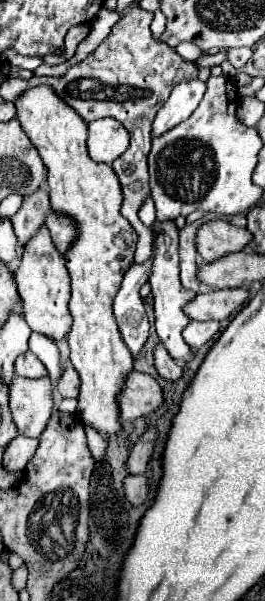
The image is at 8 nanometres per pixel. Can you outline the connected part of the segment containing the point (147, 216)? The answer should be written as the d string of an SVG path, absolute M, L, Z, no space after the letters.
M147 197L147 199L143 201L143 207L139 209L139 219L141 219L143 225L147 225L147 227L151 227L151 223L155 221L155 205L153 205L153 199L151 199L151 197Z

